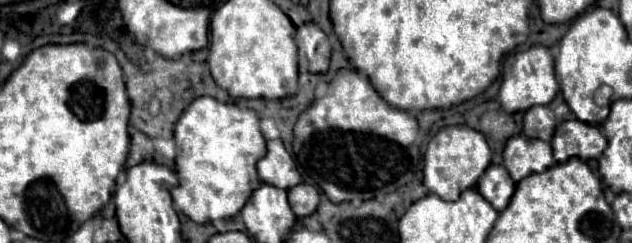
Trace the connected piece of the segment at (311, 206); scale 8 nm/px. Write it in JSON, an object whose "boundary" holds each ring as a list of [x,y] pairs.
{"boundary":[[[298,184],[298,186],[288,190],[288,202],[290,202],[292,212],[298,218],[304,218],[304,216],[310,216],[310,214],[316,212],[320,196],[318,196],[314,186],[310,186],[310,184]]]}

